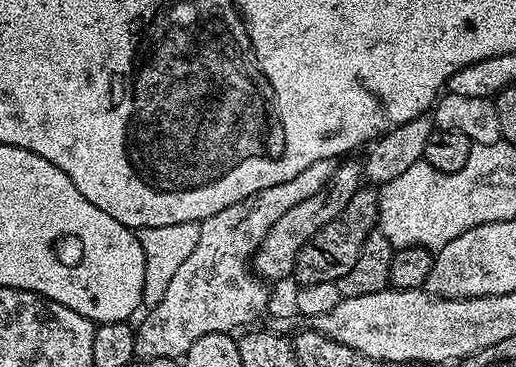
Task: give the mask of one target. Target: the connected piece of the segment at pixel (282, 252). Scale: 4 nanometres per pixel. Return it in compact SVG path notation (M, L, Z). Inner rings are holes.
M353 157L338 162L334 166L331 177L323 185L323 189L319 189L319 193L315 193L315 197L307 197L307 201L299 201L299 205L287 209L287 213L283 213L283 217L279 217L279 221L275 221L275 225L271 227L267 237L263 237L256 253L253 254L252 270L265 281L270 281L269 279L288 280L292 276L295 261L299 257L303 245L307 245L307 241L311 241L311 237L315 237L315 233L319 233L319 229L323 229L323 225L327 225L327 221L339 217L339 213L343 213L343 208L347 206L347 201L351 201L351 197L355 197L355 193L362 190L362 187L362 164L356 163Z

